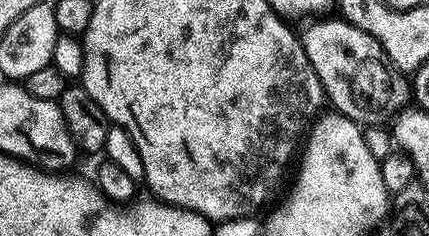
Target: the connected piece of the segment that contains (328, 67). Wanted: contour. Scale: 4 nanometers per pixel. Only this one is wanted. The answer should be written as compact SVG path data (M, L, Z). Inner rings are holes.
M328 19L313 20L316 22L302 33L302 44L327 100L333 105L331 108L349 119L360 116L361 122L378 120L380 111L389 117L402 111L412 95L410 83L387 60L380 59L384 57L384 48L378 39L343 19L324 20ZM372 57L378 57L380 61Z

